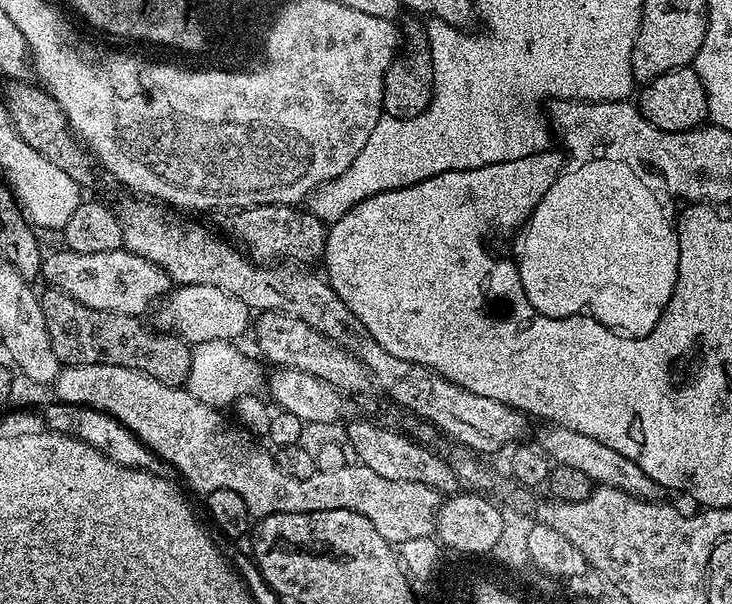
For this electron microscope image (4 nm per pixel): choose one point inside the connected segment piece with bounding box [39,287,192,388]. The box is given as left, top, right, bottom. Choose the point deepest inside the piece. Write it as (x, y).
(80, 335)

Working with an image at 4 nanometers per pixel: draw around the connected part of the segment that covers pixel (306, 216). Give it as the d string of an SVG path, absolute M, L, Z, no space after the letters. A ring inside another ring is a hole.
M267 204L257 208L241 208L231 220L231 239L243 249L248 259L261 266L268 266L273 262L295 262L300 266L312 266L315 260L317 263L324 255L326 225L303 207Z

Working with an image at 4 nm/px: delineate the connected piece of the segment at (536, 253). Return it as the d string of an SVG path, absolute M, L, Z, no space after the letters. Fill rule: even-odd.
M585 160L572 167L576 168L570 169L569 172L561 171L557 175L554 186L550 186L550 190L546 190L546 194L542 194L542 202L538 202L538 206L523 225L523 228L528 231L528 238L521 247L523 261L520 265L523 267L527 296L535 302L536 308L541 314L554 320L587 314L602 326L609 328L611 332L623 334L629 338L648 336L654 330L661 314L664 313L664 308L670 302L678 278L678 258L680 257L678 238L680 234L677 225L673 221L672 224L668 221L668 216L664 213L659 198L652 193L651 186L639 176L641 173L637 169L626 166L622 162L606 162L605 160Z

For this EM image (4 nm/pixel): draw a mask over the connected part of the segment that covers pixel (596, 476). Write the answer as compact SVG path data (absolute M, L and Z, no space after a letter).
M545 423L544 428L537 434L535 443L541 452L545 453L553 465L571 466L573 470L582 470L586 478L592 480L593 485L604 485L622 490L626 494L636 496L639 500L656 500L658 486L634 462L622 458L618 450L610 450L610 446L602 446L595 438L586 434L578 434L578 430L566 430L557 424Z

